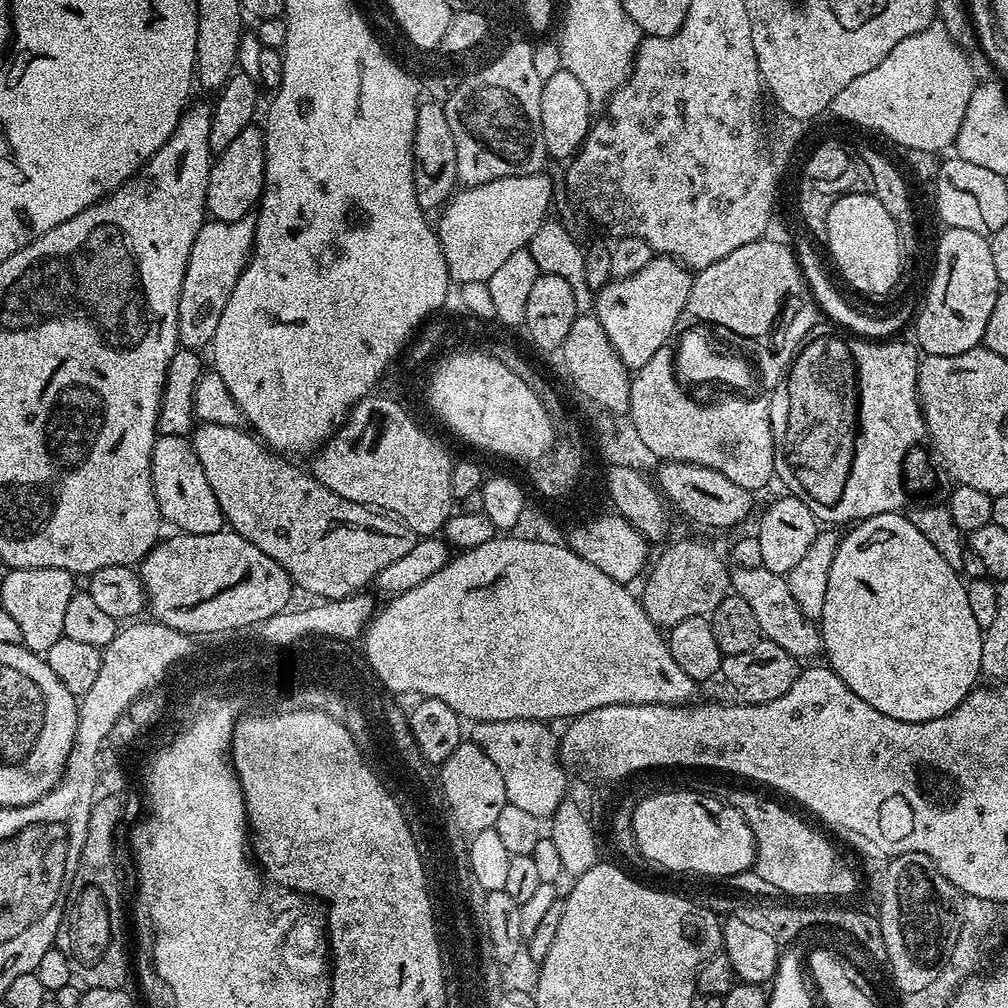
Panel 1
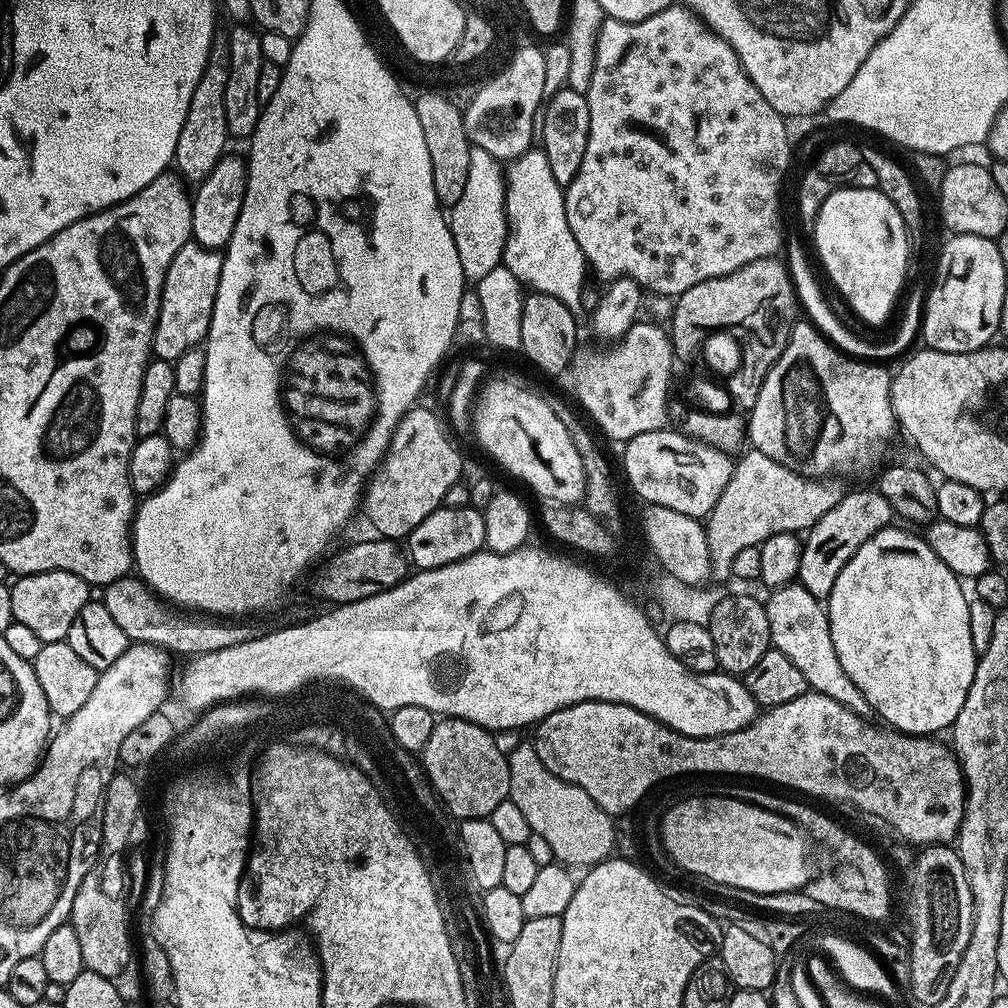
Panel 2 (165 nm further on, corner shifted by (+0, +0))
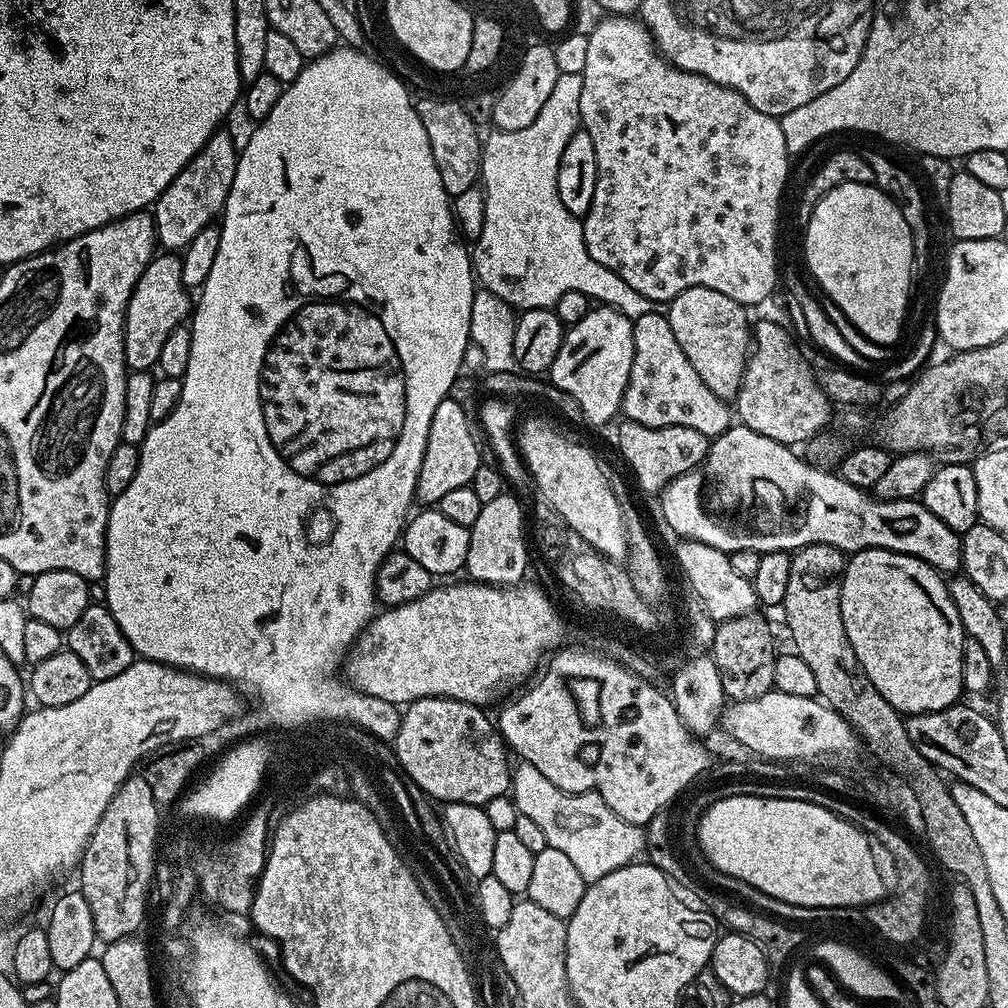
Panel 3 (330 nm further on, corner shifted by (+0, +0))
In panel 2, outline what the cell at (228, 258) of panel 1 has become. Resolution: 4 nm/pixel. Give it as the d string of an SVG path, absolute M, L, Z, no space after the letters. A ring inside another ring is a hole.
M190 242L174 254L174 262L166 270L164 289L160 295L158 322L154 326L152 356L175 362L186 350L203 345L208 339L210 318L214 314L214 298L218 294L218 278L222 278L223 255L215 248L203 248Z

